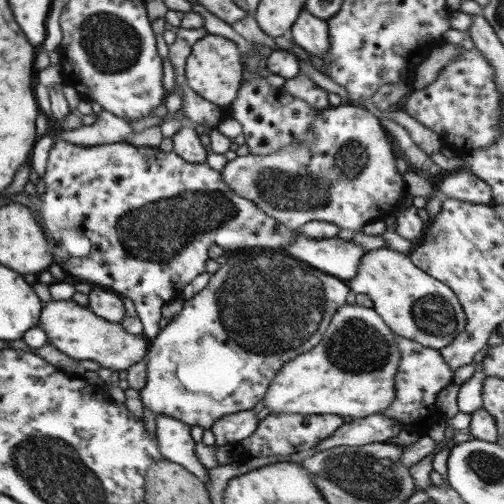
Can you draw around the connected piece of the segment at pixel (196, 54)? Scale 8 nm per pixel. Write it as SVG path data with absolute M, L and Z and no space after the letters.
M207 34L192 44L189 56L184 64L184 75L189 88L192 88L202 99L227 106L236 97L241 83L242 63L237 45L220 35Z

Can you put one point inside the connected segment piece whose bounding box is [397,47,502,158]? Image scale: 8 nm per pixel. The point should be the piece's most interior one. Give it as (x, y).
(462, 106)

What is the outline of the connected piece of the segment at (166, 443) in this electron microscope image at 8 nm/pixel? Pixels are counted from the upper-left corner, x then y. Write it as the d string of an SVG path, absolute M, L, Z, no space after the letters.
M154 416L154 424L153 432L156 434L156 443L162 458L183 466L193 476L197 476L201 482L207 480L206 468L195 456L195 442L189 435L188 424L169 418L169 416Z

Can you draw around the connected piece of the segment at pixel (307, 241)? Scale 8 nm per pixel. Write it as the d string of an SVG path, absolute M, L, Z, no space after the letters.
M301 232L283 250L311 264L316 270L337 276L345 282L353 278L353 272L357 272L357 264L364 252L358 244L349 240L341 240L336 236L315 240Z

